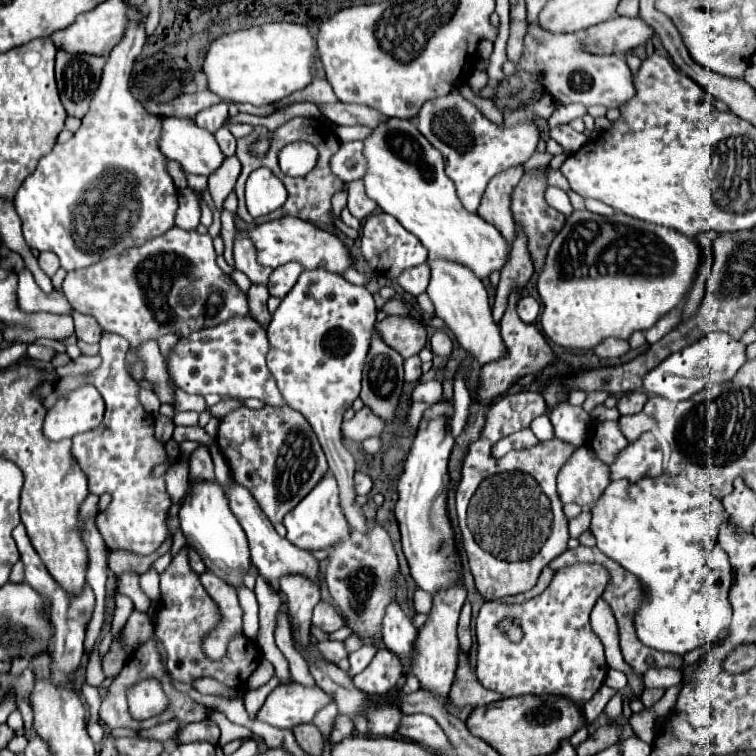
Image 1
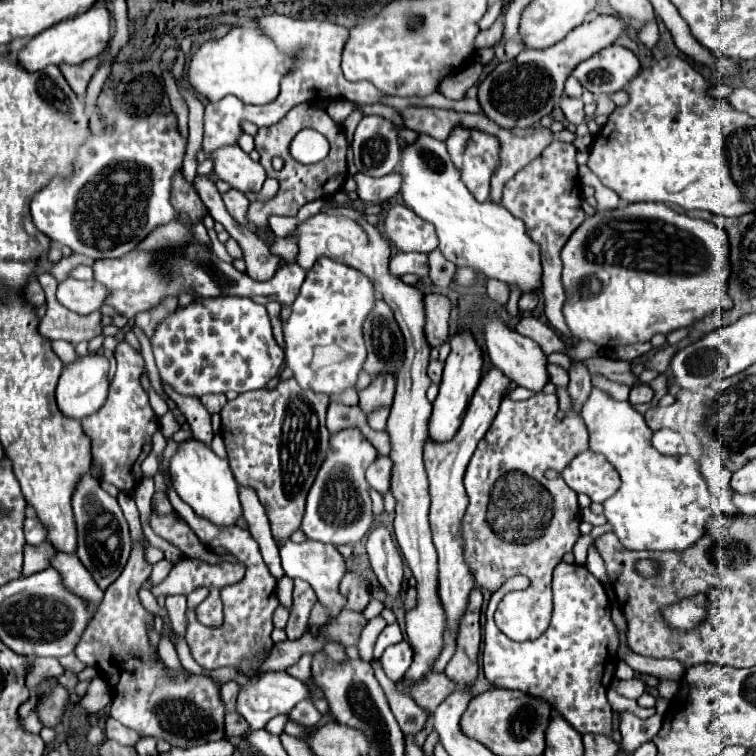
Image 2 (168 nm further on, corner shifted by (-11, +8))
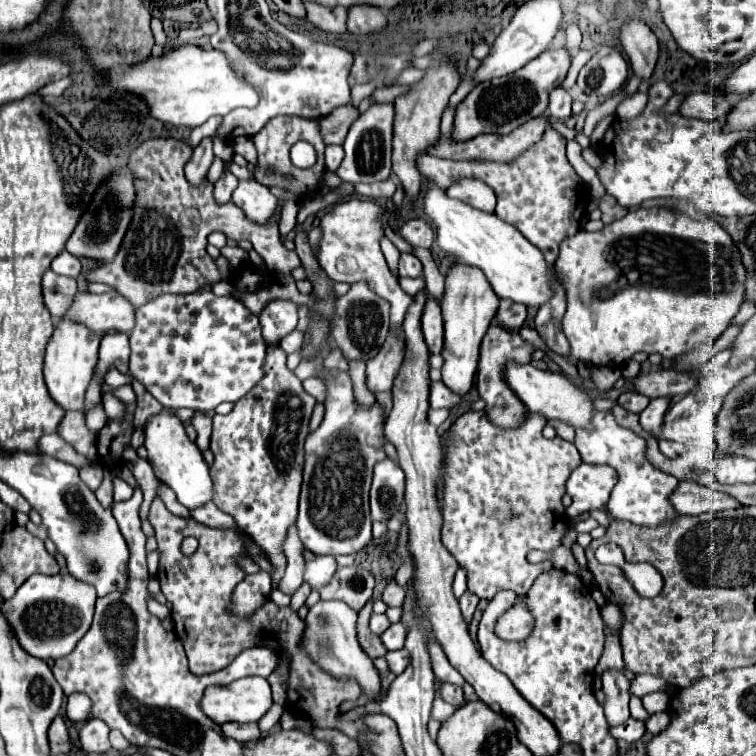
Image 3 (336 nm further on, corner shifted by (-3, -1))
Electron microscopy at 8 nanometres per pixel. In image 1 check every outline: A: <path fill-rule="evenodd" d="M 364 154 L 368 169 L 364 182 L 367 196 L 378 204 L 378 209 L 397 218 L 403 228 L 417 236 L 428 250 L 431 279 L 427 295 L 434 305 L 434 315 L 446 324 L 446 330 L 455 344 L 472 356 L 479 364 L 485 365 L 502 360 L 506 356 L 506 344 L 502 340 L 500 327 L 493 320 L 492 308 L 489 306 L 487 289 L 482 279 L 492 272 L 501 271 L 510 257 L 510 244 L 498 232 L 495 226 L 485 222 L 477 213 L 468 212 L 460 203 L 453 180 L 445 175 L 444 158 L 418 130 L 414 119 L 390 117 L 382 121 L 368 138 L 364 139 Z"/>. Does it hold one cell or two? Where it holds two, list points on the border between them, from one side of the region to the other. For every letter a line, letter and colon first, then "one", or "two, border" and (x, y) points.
A: two, border (428, 259), (452, 259), (468, 267), (481, 280)

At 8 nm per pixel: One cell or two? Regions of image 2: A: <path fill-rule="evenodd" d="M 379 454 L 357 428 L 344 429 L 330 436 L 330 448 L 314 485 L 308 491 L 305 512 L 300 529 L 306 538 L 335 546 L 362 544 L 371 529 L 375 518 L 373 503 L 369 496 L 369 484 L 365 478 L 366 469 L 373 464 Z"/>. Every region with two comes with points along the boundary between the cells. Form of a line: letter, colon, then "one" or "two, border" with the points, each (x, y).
A: one

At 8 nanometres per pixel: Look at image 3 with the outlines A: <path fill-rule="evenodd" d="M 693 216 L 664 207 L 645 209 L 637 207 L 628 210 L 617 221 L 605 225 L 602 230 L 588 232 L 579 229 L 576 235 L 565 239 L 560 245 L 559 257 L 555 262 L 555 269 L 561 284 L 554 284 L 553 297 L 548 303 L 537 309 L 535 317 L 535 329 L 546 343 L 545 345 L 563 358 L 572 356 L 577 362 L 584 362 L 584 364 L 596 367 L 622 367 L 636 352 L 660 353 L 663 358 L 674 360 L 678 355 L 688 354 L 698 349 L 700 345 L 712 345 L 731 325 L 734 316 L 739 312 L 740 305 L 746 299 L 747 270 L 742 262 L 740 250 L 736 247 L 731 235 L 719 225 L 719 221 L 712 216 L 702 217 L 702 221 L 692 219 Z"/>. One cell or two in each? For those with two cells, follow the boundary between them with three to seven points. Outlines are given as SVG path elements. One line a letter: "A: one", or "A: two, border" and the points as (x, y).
A: two, border (561, 283), (566, 298), (566, 307), (561, 326), (565, 339), (569, 344), (571, 355)

